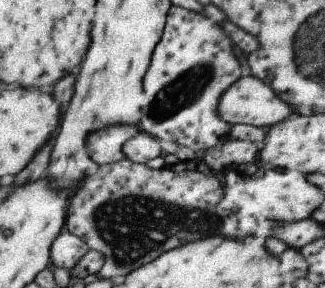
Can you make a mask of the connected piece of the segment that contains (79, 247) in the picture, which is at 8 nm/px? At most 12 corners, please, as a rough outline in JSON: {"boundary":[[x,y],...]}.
{"boundary":[[72,232],[54,240],[55,267],[70,271],[88,252]]}

